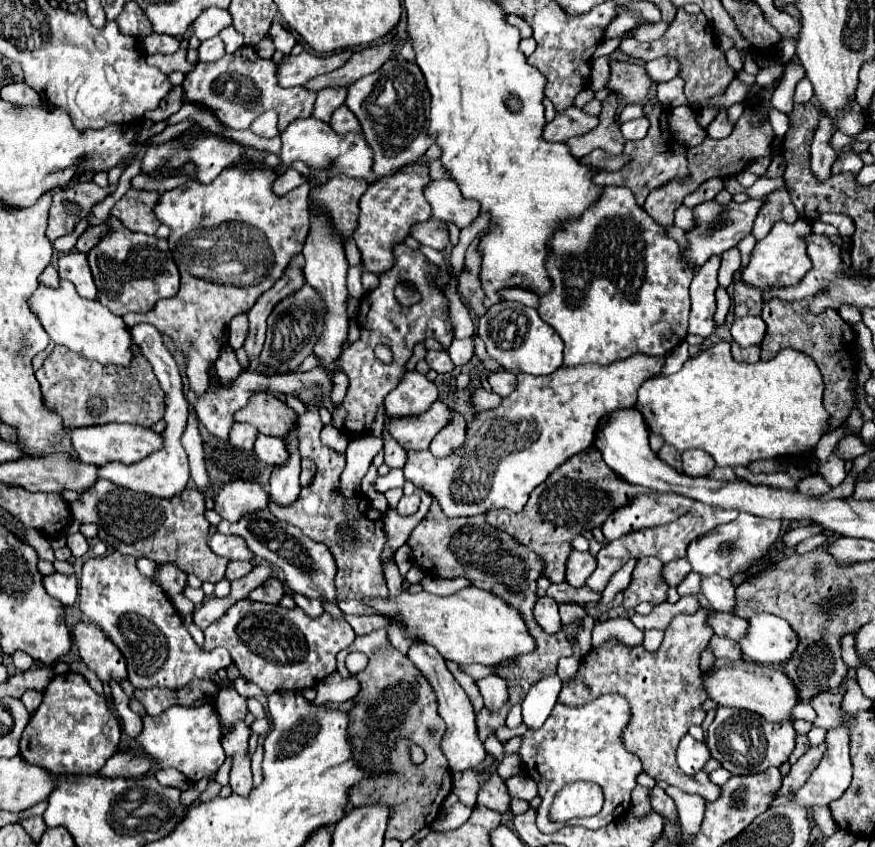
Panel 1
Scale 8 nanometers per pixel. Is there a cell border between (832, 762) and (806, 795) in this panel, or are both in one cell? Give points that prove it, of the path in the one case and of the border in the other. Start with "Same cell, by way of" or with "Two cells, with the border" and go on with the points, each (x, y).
Same cell, by way of (819, 782)

